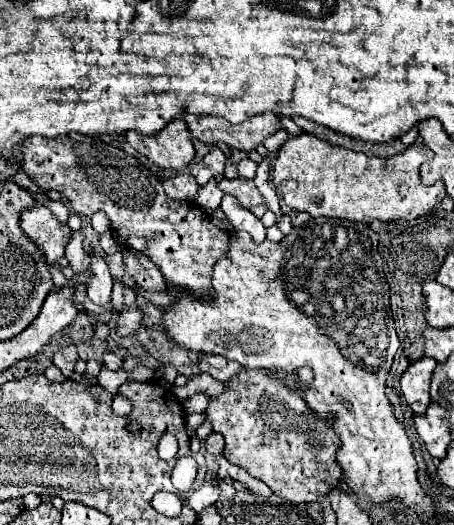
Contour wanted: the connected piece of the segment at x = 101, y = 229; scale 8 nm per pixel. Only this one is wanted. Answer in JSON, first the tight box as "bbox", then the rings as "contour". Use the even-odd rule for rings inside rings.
{"bbox":[91,211,111,235],"contour":[[[97,211],[97,213],[91,217],[91,225],[93,225],[93,229],[95,229],[99,235],[111,231],[111,221],[109,221],[109,217],[105,217],[105,213],[101,213],[101,211]]]}

